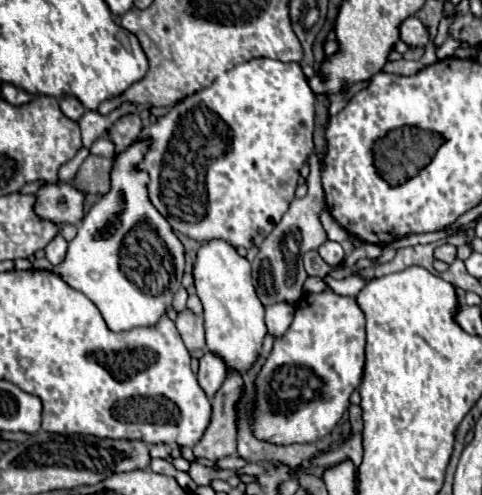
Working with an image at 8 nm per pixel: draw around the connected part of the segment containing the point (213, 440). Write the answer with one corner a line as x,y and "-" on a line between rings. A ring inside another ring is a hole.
230,372
212,398
212,420
202,440
194,446
196,458
218,460
236,452
236,404
242,398
242,376

